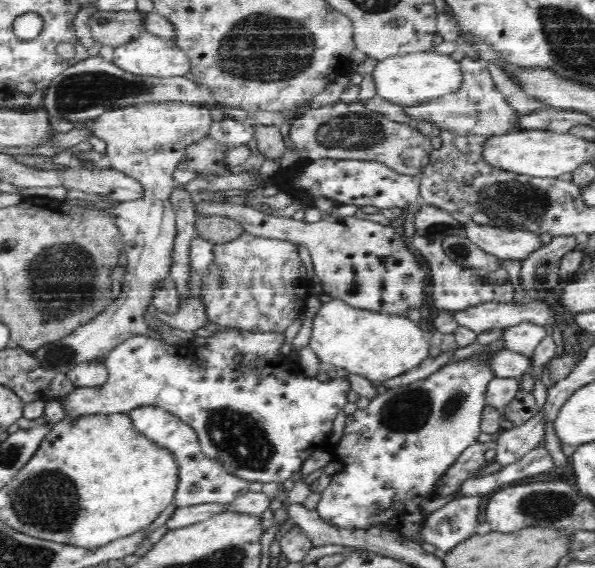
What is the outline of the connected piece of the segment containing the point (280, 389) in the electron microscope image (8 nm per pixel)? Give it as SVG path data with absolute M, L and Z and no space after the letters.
M237 326L214 330L202 345L192 341L169 344L152 330L132 334L124 342L116 344L103 361L109 372L104 384L74 385L63 397L62 421L94 415L126 414L143 406L160 407L187 422L197 432L201 451L209 459L220 462L228 474L250 483L283 483L300 470L309 454L326 445L332 422L347 403L346 395L350 391L346 379L335 379L326 384L316 378L302 380L300 372L282 370L284 344L285 330L256 332Z

